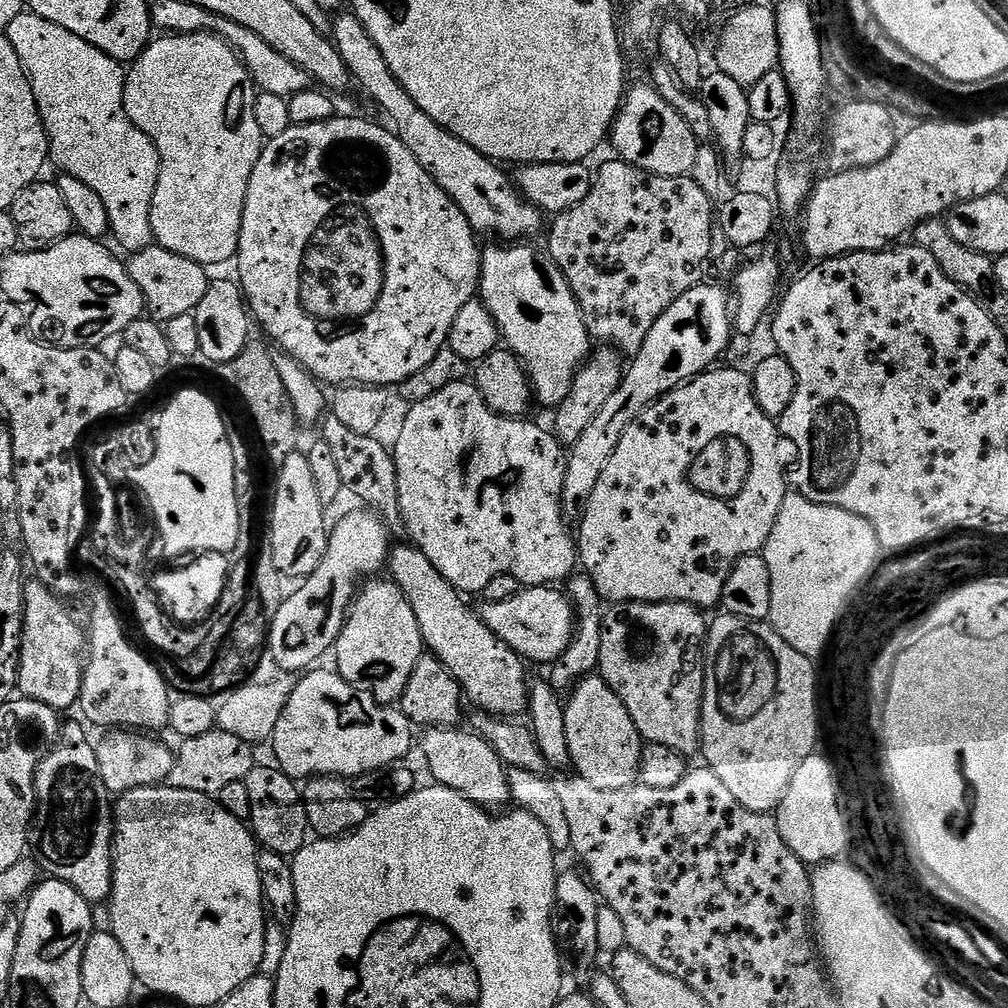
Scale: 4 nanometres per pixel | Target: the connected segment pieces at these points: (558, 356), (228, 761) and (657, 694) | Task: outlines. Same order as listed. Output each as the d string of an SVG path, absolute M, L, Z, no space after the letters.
M524 242L496 247L500 248L485 247L480 257L479 299L483 300L494 322L500 327L500 339L507 351L520 361L528 373L535 403L545 404L549 410L555 410L570 394L576 373L593 351L594 341L588 334L588 323L584 321L582 310L574 298L574 290L570 290L570 282L566 282L562 270L558 270L551 256L541 249L540 253L536 248L528 248L532 246Z
M219 730L202 734L197 740L185 740L179 746L181 748L175 753L173 772L169 774L167 783L174 788L194 790L210 797L215 797L222 786L230 786L230 782L245 780L258 764L252 753L255 752L253 745Z
M612 604L609 609L609 612L607 609L602 616L604 629L602 630L602 654L600 655L600 667L598 669L599 675L603 676L610 686L610 690L614 690L614 694L618 694L618 698L622 698L622 706L626 706L630 718L634 718L634 726L638 730L641 740L658 746L670 746L670 750L680 752L685 758L692 758L692 755L697 755L700 746L700 710L702 706L701 698L704 696L704 665L702 657L708 634L705 613L701 609L695 608L693 604Z

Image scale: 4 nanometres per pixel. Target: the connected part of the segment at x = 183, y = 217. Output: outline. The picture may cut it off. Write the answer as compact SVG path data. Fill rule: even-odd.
M195 32L185 36L164 34L159 38L153 39L149 43L147 50L127 69L124 78L124 109L126 114L130 118L130 122L134 122L134 126L138 126L138 130L142 130L142 134L146 134L146 138L150 138L150 142L154 142L160 155L158 186L154 190L154 202L150 206L152 238L159 247L170 250L174 254L182 254L182 258L190 258L190 262L198 262L205 266L224 264L227 260L229 263L235 261L236 258L240 231L242 230L242 214L246 206L246 194L253 187L258 158L266 143L262 130L258 130L254 118L258 89L243 60L237 56L235 50L222 37L213 36L210 32Z

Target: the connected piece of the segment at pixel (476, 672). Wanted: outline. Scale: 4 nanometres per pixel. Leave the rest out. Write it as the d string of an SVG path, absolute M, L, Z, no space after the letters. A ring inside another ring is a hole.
M400 542L395 545L388 553L387 571L390 573L390 579L393 584L397 584L414 614L418 618L420 627L420 636L424 639L424 647L431 655L443 662L446 670L454 674L454 678L460 683L460 691L466 697L467 703L472 704L481 713L498 716L501 718L516 718L528 707L528 690L530 680L524 677L525 661L514 651L505 640L500 640L493 632L480 621L479 615L475 611L464 605L465 597L457 592L456 587L434 566L430 566L430 558L422 554L415 546L408 542Z

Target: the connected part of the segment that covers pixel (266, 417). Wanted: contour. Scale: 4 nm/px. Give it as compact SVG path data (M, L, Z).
M248 343L242 354L238 354L238 358L219 365L218 372L221 378L240 395L241 402L248 407L248 412L252 415L257 430L260 431L260 440L264 443L269 458L273 460L273 465L279 466L286 462L286 458L290 458L290 454L298 451L299 444L296 443L300 440L302 425L296 419L290 394L286 394L282 374L278 374L277 368L274 367L273 349L267 343L264 344Z

